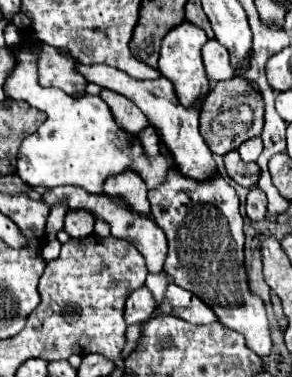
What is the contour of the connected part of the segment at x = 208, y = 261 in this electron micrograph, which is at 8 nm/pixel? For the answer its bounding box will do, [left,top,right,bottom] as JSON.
[148,143,272,355]

